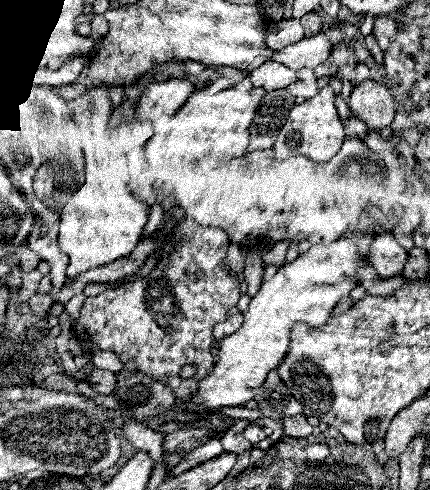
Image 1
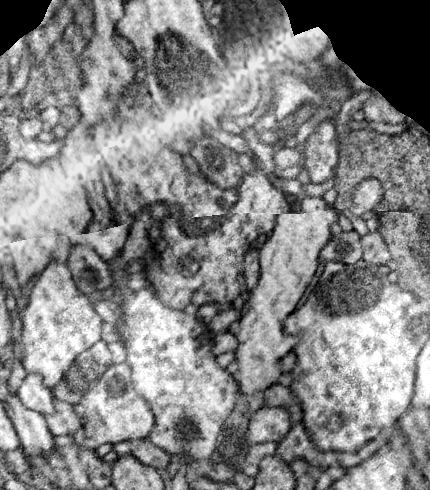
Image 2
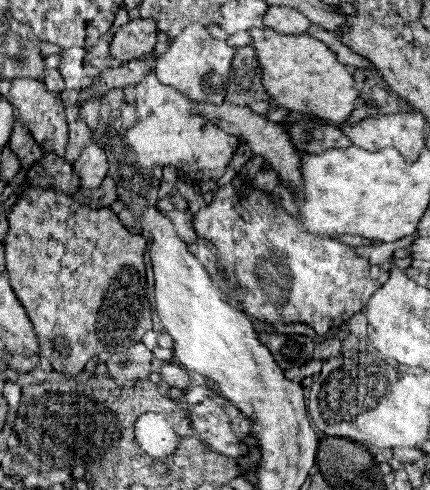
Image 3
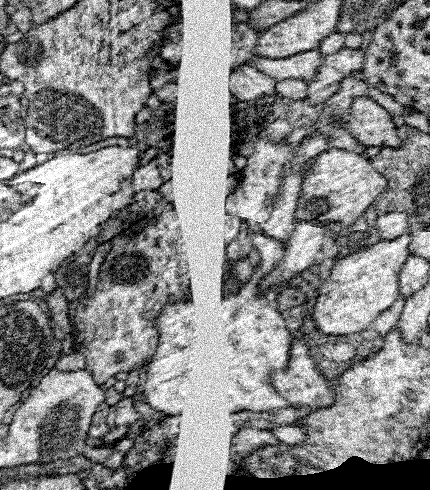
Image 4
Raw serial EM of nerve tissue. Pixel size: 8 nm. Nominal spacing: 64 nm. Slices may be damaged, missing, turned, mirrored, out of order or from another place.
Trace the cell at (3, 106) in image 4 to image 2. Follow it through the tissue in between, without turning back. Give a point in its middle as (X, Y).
(376, 250)

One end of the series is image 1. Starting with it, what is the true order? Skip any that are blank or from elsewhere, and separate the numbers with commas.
1, 2, 3, 4

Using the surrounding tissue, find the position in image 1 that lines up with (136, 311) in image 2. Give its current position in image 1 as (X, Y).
(209, 195)

